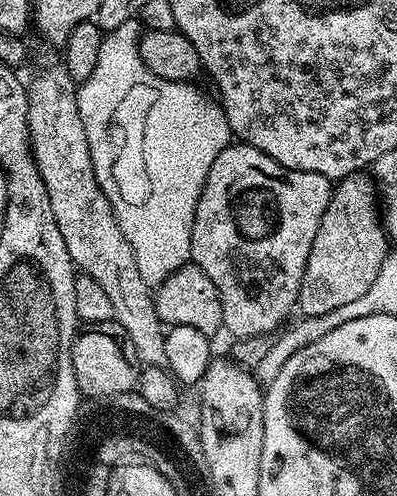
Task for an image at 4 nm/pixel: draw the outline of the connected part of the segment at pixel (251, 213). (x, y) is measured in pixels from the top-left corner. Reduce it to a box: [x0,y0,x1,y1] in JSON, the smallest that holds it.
[191,144,333,338]

